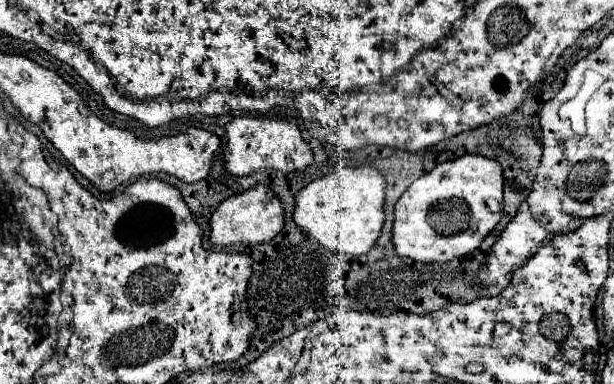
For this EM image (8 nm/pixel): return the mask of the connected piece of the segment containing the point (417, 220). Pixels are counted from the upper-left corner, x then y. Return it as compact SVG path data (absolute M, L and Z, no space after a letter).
M465 154L437 164L413 182L395 204L393 246L399 256L421 262L449 262L479 248L503 216L503 170L487 156Z

